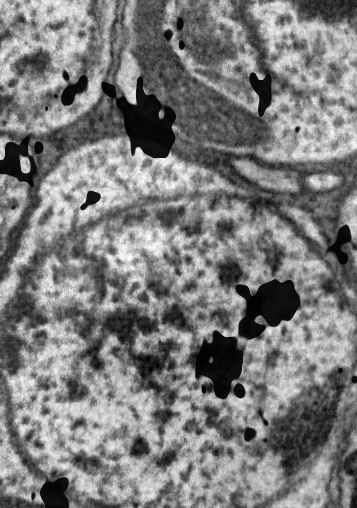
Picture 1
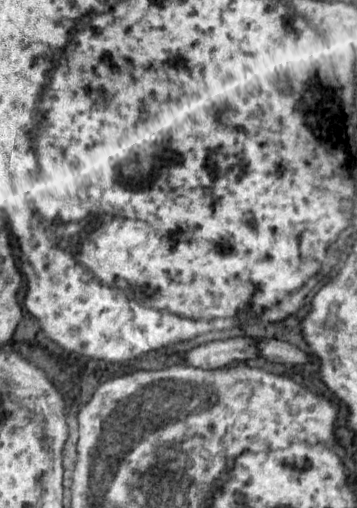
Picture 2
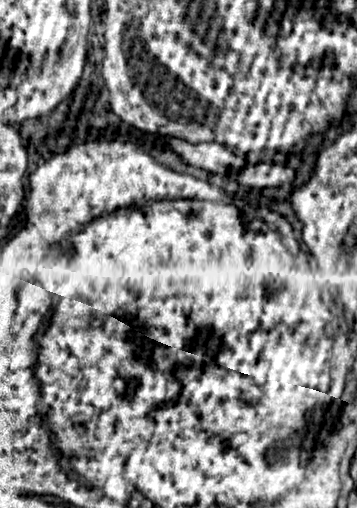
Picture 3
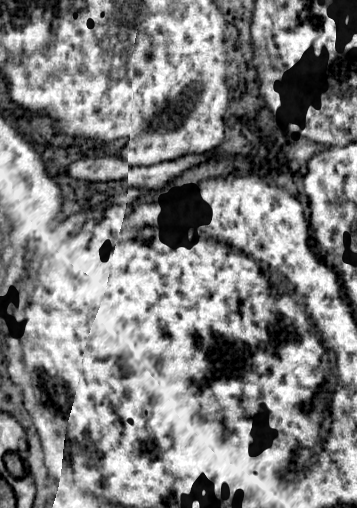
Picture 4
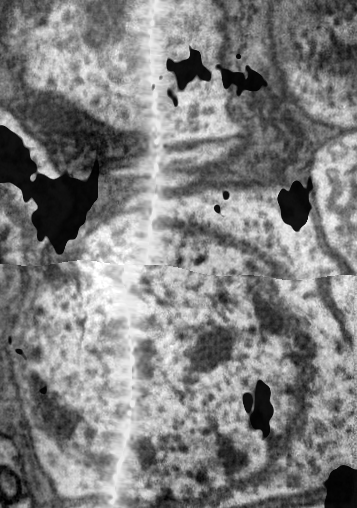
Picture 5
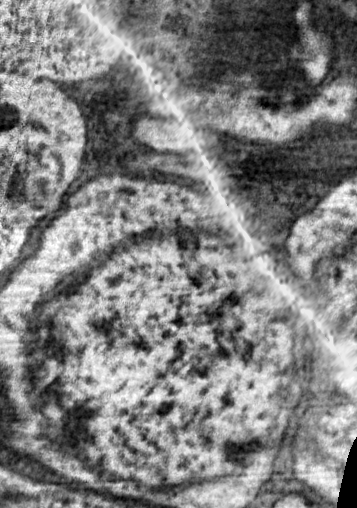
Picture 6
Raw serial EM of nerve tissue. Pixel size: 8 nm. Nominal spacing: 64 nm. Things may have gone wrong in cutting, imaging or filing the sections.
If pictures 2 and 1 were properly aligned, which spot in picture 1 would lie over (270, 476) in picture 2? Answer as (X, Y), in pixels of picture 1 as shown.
(317, 57)

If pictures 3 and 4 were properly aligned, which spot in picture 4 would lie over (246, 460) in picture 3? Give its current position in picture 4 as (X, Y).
(121, 464)

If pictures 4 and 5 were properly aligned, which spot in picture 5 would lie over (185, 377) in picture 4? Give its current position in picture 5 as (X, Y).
(172, 365)

